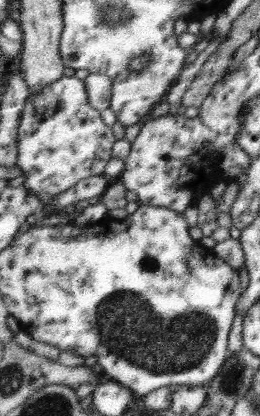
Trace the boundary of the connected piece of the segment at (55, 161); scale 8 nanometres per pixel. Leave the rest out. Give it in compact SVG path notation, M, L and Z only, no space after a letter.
M77 74L65 76L64 79L54 82L52 86L46 86L44 92L31 96L26 104L22 124L20 124L20 159L19 167L27 180L24 186L33 196L39 196L49 207L54 198L77 186L82 180L94 176L106 176L108 164L114 158L114 145L118 142L118 136L114 134L114 128L103 117L103 111L94 108L90 102L90 95L86 80L82 80Z

